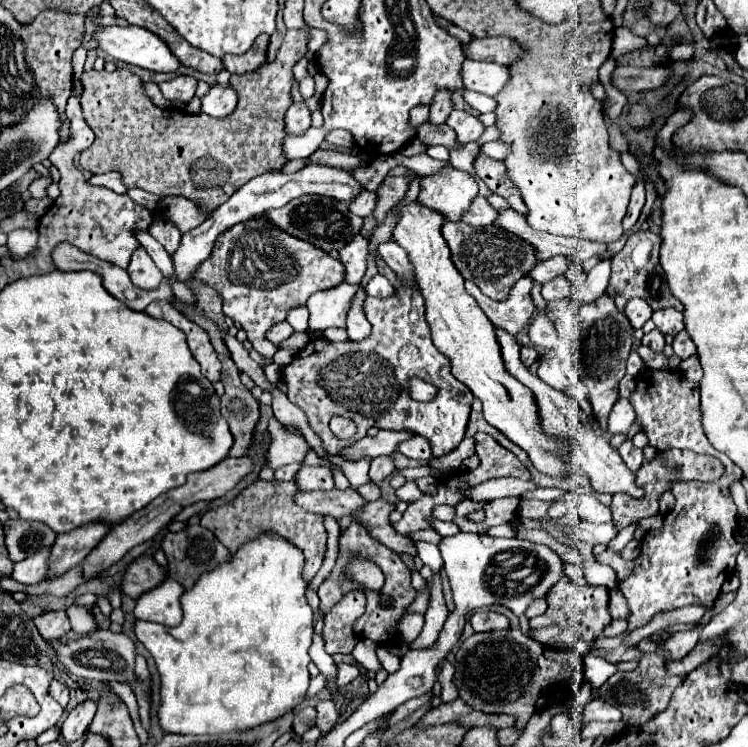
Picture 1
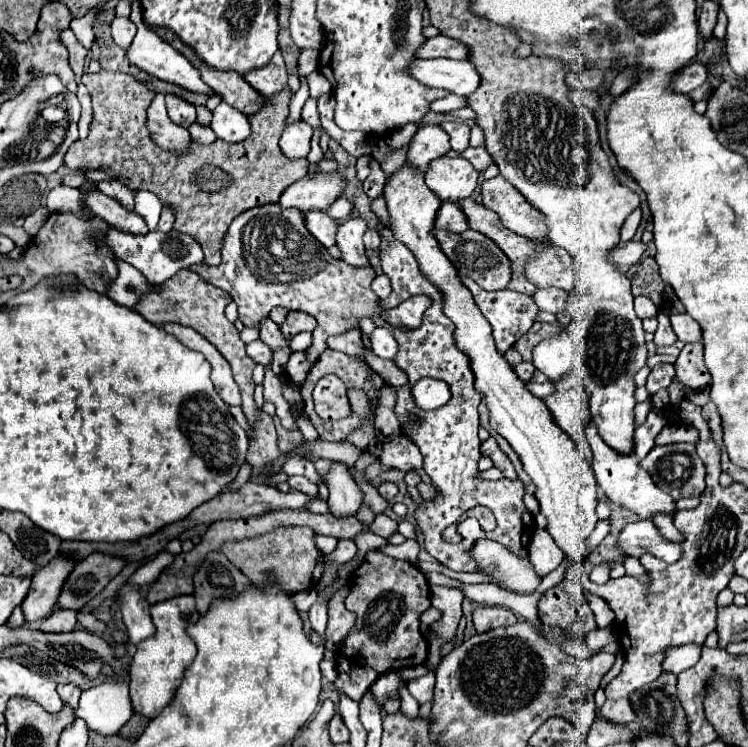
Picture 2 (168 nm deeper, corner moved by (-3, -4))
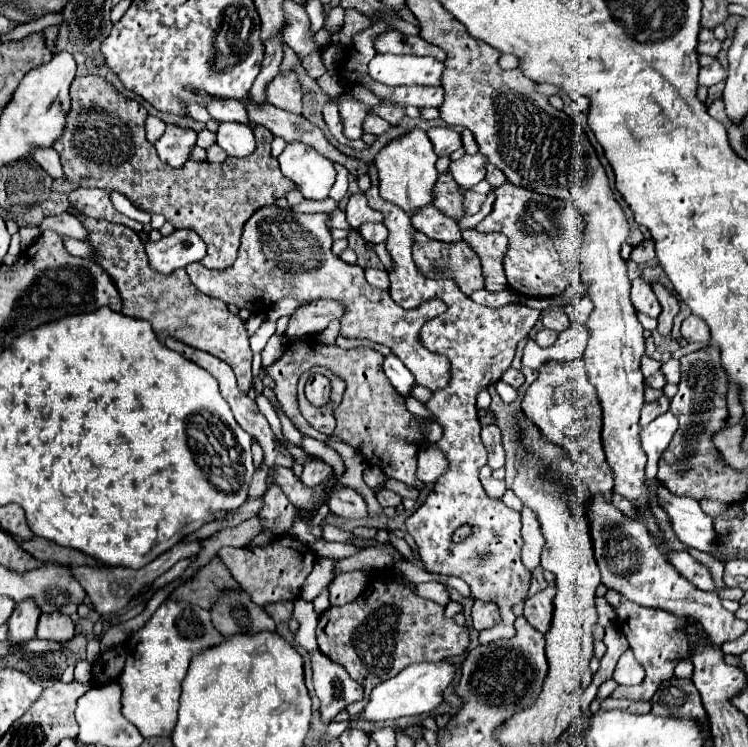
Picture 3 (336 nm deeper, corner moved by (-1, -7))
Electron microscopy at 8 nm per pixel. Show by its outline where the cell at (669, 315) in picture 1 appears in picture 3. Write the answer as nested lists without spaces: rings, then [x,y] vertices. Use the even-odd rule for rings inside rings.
[[[689,316],[681,324],[681,336],[687,342],[709,342],[709,328],[699,316]]]

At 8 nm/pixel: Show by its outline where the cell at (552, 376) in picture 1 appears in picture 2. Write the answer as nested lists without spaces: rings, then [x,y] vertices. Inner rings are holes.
[[[563,331],[559,335],[547,337],[541,343],[537,343],[533,347],[531,363],[551,381],[557,381],[561,375],[565,375],[571,369],[573,357],[575,357],[575,345],[571,337]]]

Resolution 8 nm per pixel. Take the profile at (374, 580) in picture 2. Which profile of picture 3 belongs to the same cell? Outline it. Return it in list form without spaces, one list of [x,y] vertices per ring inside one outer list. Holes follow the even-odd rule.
[[[373,570],[365,592],[351,604],[327,610],[319,616],[317,642],[325,656],[341,664],[347,674],[363,686],[363,700],[347,706],[349,716],[359,714],[373,686],[399,674],[409,664],[437,662],[449,656],[461,656],[469,646],[467,628],[457,626],[443,614],[443,606],[417,596],[411,588],[393,580],[393,570]],[[435,632],[435,638],[429,638]]]

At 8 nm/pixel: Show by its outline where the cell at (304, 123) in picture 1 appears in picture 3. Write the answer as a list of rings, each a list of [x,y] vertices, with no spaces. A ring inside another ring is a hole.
[[[289,142],[279,154],[281,172],[291,178],[309,200],[323,200],[335,184],[333,162],[303,142]]]

